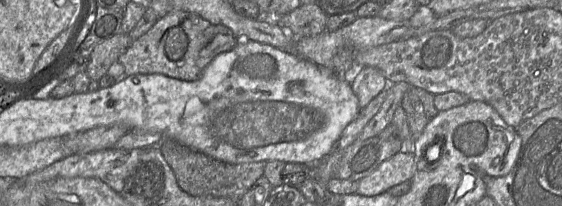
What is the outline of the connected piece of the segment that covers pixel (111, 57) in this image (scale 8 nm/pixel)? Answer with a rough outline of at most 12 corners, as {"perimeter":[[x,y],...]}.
{"perimeter":[[116,34],[91,51],[85,72],[91,80],[131,45],[128,34]]}

